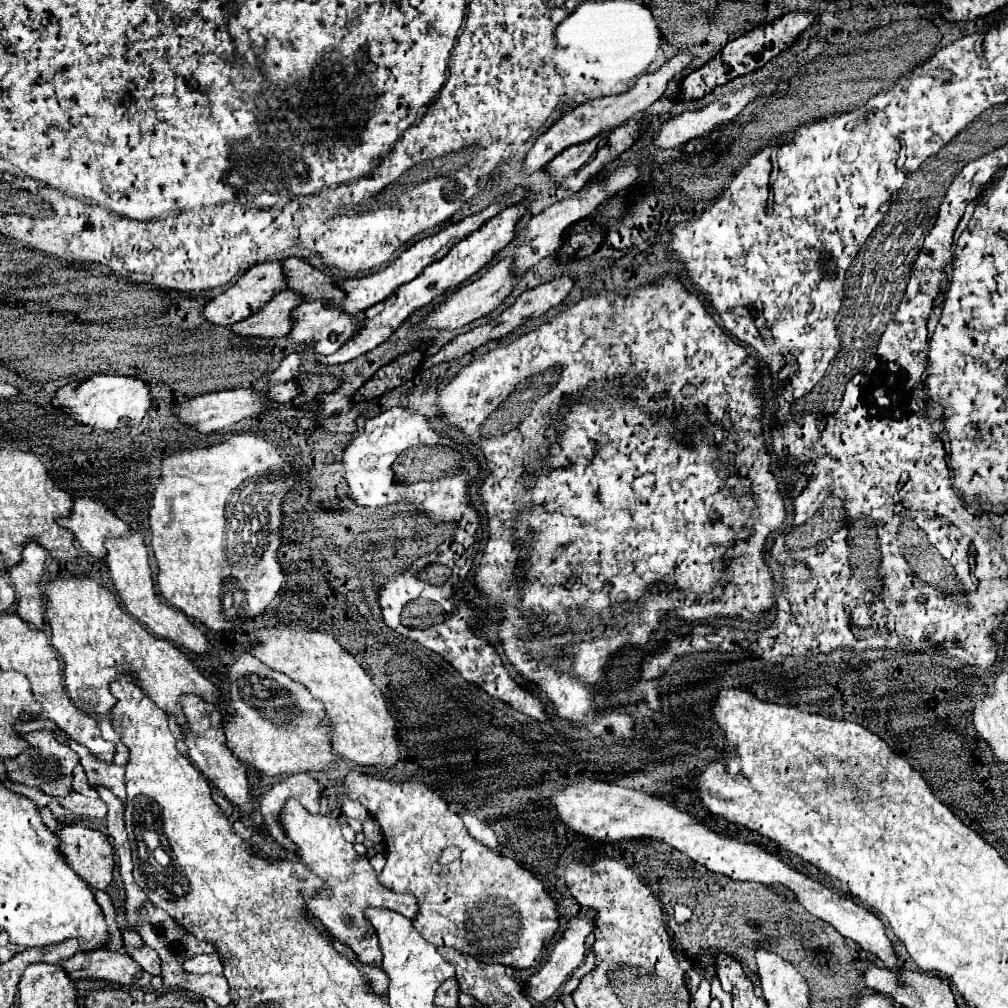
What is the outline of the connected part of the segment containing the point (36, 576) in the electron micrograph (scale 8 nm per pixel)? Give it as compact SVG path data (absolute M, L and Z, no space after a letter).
M33 540L25 544L21 562L9 570L9 578L19 594L17 602L17 614L33 624L35 628L45 628L43 618L43 590L41 590L41 578L45 574L45 560L47 552L41 544L35 544Z

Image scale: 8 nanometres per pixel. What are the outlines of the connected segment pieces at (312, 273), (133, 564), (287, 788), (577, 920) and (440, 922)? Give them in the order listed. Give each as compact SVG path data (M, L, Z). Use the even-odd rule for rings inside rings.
M299 256L287 258L285 272L287 272L289 288L303 294L305 300L329 298L329 300L339 302L341 298L345 298L345 290L335 284L335 278L311 266L305 258L299 258Z
M131 530L129 536L123 538L115 538L115 540L105 540L105 548L107 548L107 556L105 556L105 564L111 572L111 578L115 582L115 588L125 604L125 610L129 614L133 614L139 622L143 622L153 634L171 640L175 644L185 646L191 652L207 652L209 642L207 636L203 632L203 628L195 628L191 624L191 620L177 608L169 606L161 594L155 592L155 584L153 584L153 576L151 576L151 566L149 566L149 552L145 548L145 540L137 530Z
M299 772L273 784L271 790L265 792L259 800L259 812L263 814L265 828L273 834L273 838L277 838L279 844L283 844L283 848L293 852L295 850L293 844L285 840L285 834L281 832L281 826L277 824L277 808L281 808L281 804L285 804L287 798L299 800L309 812L319 812L321 786L311 772Z
M579 912L567 920L561 940L551 948L549 958L529 978L529 996L537 1002L551 998L585 958L585 938L593 932L593 920Z
M349 772L341 784L343 796L363 804L369 814L379 822L383 838L387 838L387 862L383 872L377 876L379 882L397 892L413 894L419 904L419 916L413 926L419 934L435 946L453 946L463 954L471 954L485 964L505 964L511 968L539 966L545 956L553 934L557 932L557 908L553 898L545 892L543 884L513 858L501 856L487 848L479 840L471 838L461 818L449 810L449 806L421 782L391 782L379 776ZM447 846L457 846L461 856L451 864L439 864L439 856Z

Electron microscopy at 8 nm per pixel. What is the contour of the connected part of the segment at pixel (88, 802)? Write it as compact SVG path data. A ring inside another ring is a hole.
M75 792L75 796L61 800L61 806L71 810L75 816L97 816L97 818L101 818L107 812L107 806L101 798L89 798L89 796L83 796L77 792Z

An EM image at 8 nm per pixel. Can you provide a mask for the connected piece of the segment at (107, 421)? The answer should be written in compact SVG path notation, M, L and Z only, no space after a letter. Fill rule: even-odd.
M95 374L87 380L75 380L57 390L53 404L69 412L81 424L89 424L93 428L113 430L119 426L121 418L127 418L133 426L141 424L143 416L151 408L153 396L149 382L137 376L115 376L115 374Z

